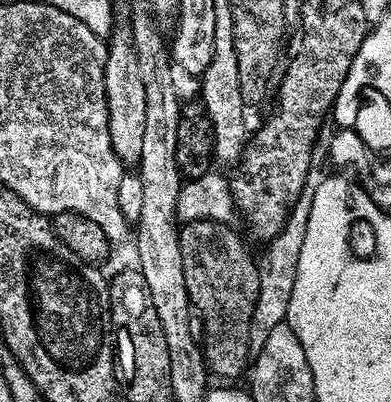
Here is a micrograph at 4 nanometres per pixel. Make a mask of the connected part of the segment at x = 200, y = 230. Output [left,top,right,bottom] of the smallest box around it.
[179,222,261,378]

